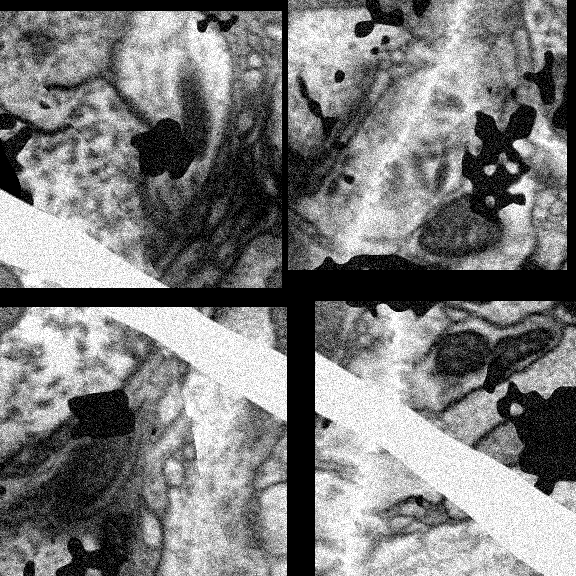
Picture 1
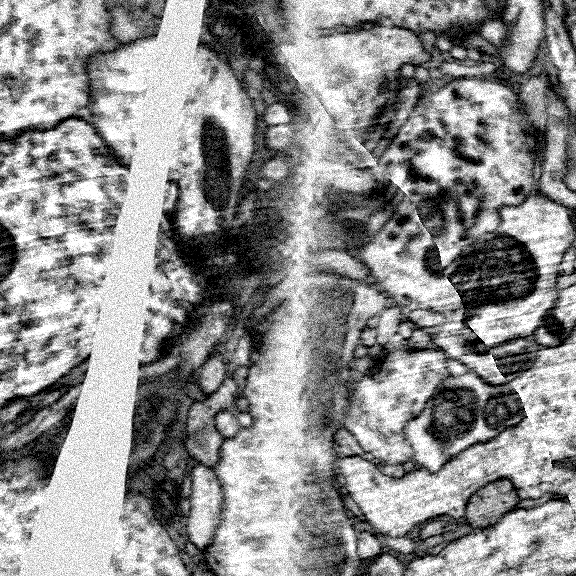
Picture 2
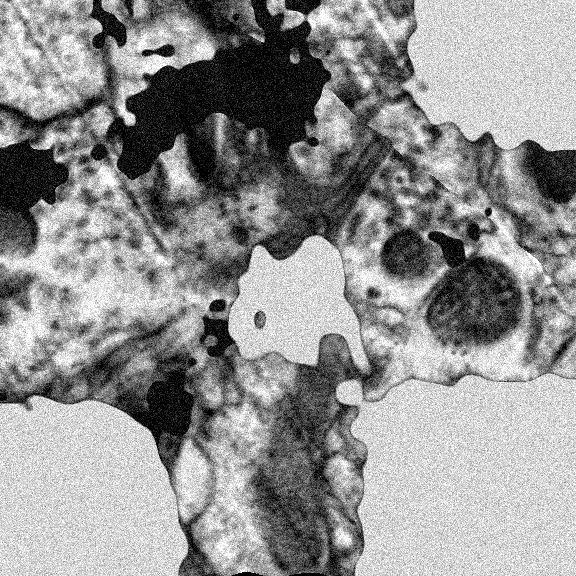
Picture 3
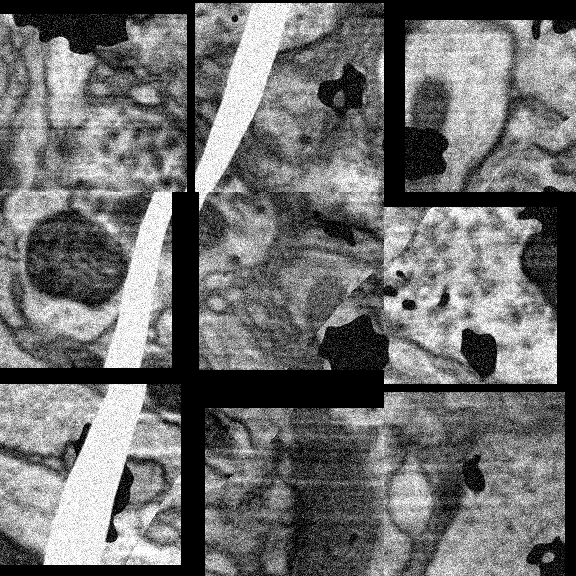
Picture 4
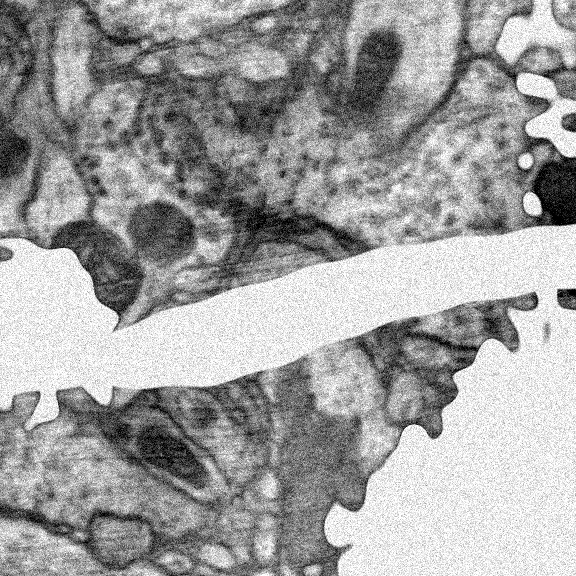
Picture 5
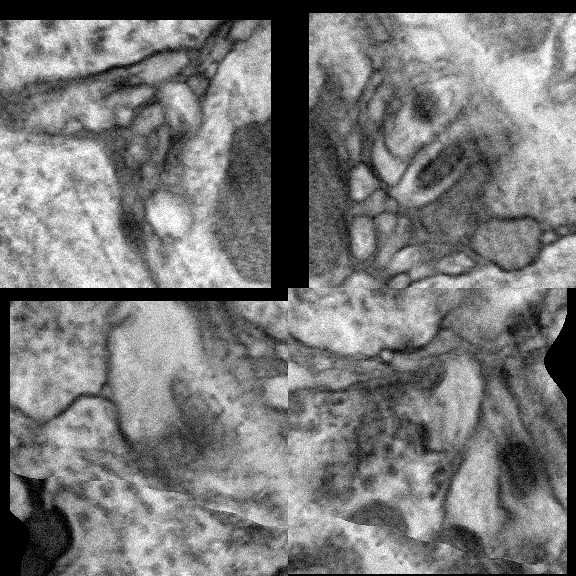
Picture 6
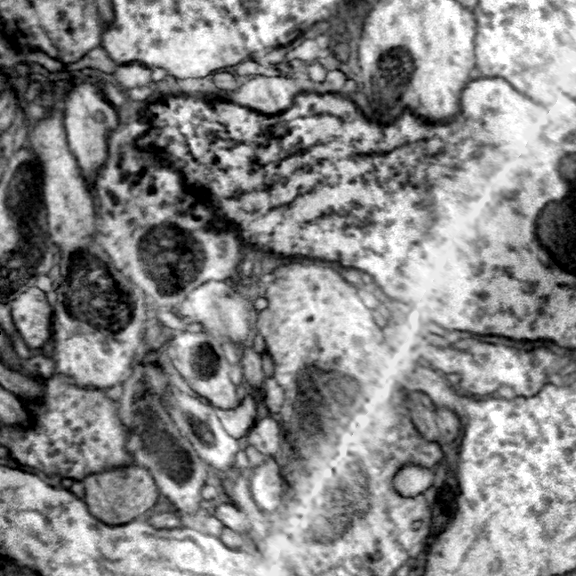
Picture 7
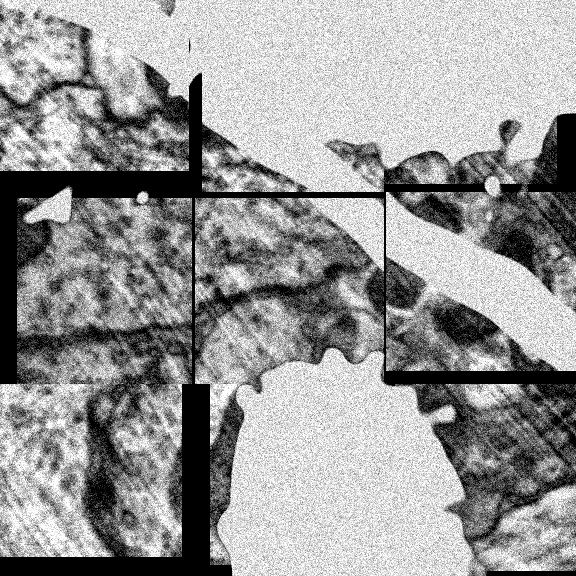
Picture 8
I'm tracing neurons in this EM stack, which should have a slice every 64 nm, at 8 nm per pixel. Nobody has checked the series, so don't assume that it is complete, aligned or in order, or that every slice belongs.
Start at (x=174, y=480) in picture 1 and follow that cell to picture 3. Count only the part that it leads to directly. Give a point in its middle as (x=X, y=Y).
(x=210, y=395)

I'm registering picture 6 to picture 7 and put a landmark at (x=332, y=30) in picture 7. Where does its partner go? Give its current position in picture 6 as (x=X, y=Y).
(x=231, y=327)

